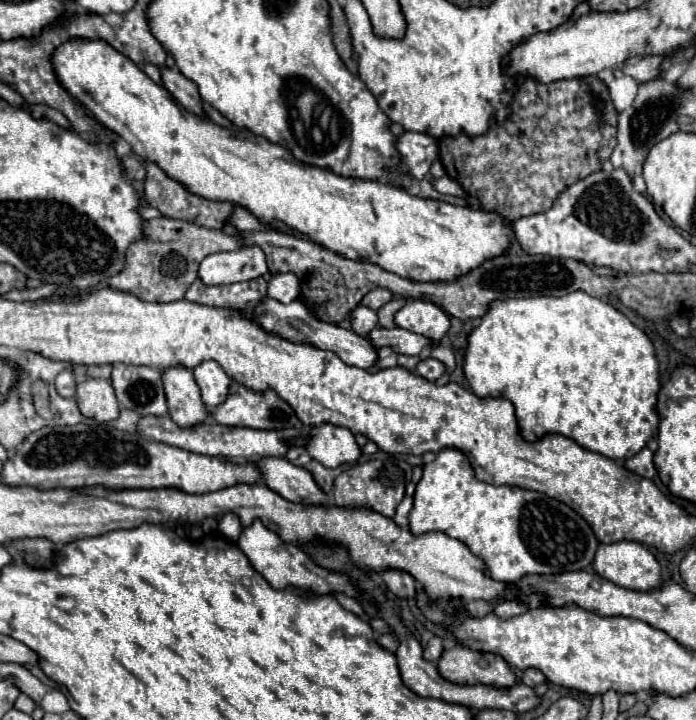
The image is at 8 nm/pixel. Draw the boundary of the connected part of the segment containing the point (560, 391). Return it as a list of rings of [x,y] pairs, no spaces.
[[[571,292],[567,296],[539,296],[539,298],[513,298],[513,300],[495,300],[489,308],[489,312],[483,316],[481,324],[469,334],[467,338],[467,354],[463,360],[463,372],[471,384],[471,390],[475,396],[479,398],[509,398],[515,406],[515,416],[517,416],[517,424],[519,424],[519,432],[523,436],[523,440],[527,442],[535,442],[539,438],[543,438],[545,434],[561,434],[567,436],[571,440],[575,440],[579,446],[603,454],[611,460],[627,460],[631,456],[635,456],[637,452],[641,452],[647,446],[647,440],[651,440],[657,434],[657,426],[659,426],[659,418],[655,412],[655,402],[657,402],[657,394],[659,394],[659,364],[655,358],[655,350],[651,340],[647,338],[647,334],[643,330],[639,330],[637,326],[633,326],[629,322],[629,318],[619,312],[617,308],[613,308],[611,304],[603,302],[601,298],[593,298],[587,292]]]

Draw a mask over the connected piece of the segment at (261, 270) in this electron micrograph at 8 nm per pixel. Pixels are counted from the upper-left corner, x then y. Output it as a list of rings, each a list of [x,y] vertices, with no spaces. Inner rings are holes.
[[[243,244],[243,248],[231,252],[215,252],[199,266],[199,278],[209,286],[245,282],[267,274],[267,262],[257,244]]]

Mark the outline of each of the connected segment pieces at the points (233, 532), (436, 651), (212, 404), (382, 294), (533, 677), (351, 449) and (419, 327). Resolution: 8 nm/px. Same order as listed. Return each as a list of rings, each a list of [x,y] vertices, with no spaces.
[[[231,514],[223,516],[223,518],[219,520],[219,532],[221,532],[225,538],[229,538],[229,540],[235,542],[235,540],[241,536],[241,532],[243,532],[243,528],[241,528],[241,524],[239,524],[239,518],[237,518],[237,516],[231,516]]]
[[[433,636],[433,638],[429,640],[429,644],[427,644],[427,648],[425,648],[423,658],[429,660],[429,662],[433,662],[433,664],[437,664],[439,658],[441,658],[441,654],[443,654],[443,642],[441,642],[439,636]]]
[[[209,360],[199,364],[193,370],[193,376],[201,390],[201,398],[209,410],[217,408],[219,404],[223,404],[223,400],[227,400],[231,378],[225,374],[225,370],[217,362]]]
[[[375,288],[375,290],[371,290],[367,296],[363,296],[361,304],[367,306],[367,308],[371,308],[371,310],[377,310],[377,308],[381,308],[385,302],[389,302],[389,300],[391,300],[391,292],[387,292],[385,288]]]
[[[529,668],[529,670],[523,672],[523,684],[527,684],[527,686],[537,686],[537,684],[543,684],[543,682],[545,682],[543,672],[539,672],[539,670],[535,670],[535,668]]]
[[[333,424],[313,428],[307,452],[311,454],[311,458],[315,458],[327,468],[337,468],[339,464],[353,464],[361,458],[361,446],[357,444],[353,432],[349,428]]]
[[[411,300],[395,314],[395,324],[405,330],[423,334],[439,344],[449,330],[449,316],[433,302]]]

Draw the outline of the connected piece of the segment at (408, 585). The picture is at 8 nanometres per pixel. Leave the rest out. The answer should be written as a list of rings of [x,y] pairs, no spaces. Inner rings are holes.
[[[387,570],[381,572],[383,582],[387,584],[389,592],[393,592],[397,598],[415,598],[417,596],[417,584],[415,578],[407,572],[399,572],[399,570]]]

